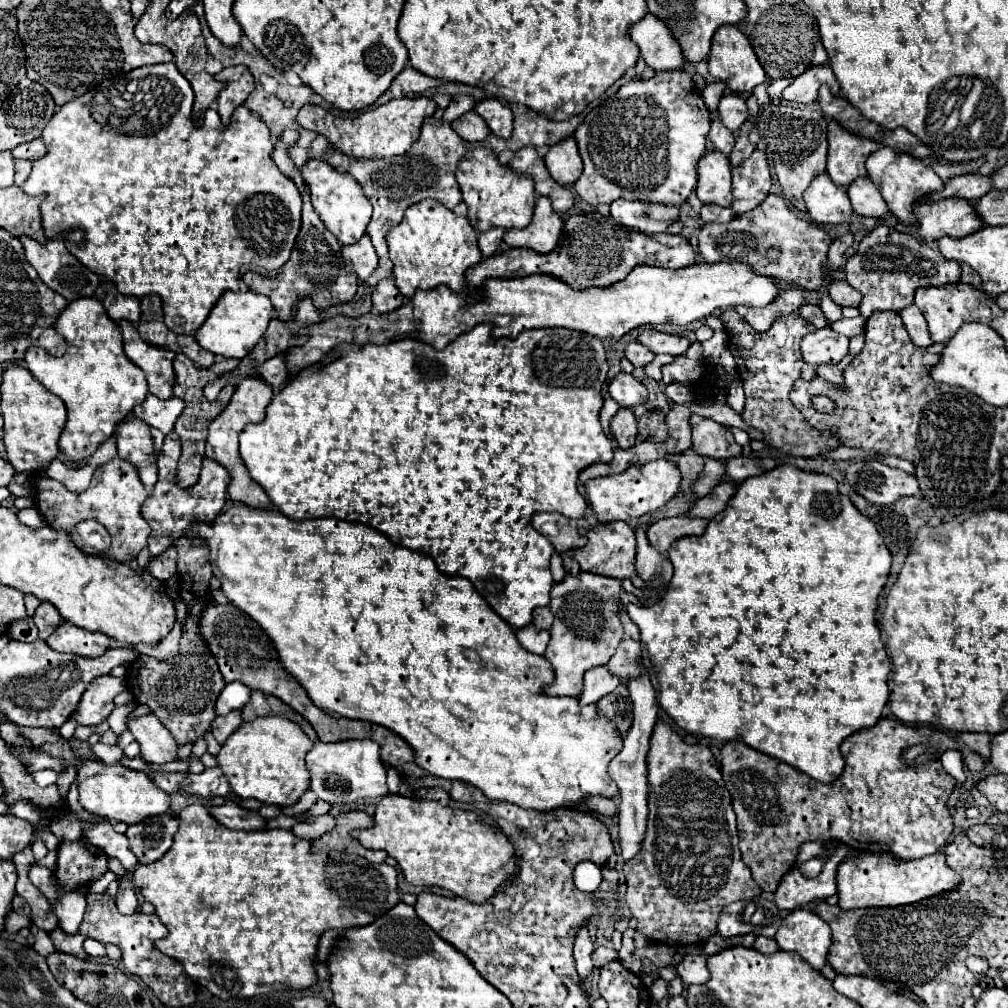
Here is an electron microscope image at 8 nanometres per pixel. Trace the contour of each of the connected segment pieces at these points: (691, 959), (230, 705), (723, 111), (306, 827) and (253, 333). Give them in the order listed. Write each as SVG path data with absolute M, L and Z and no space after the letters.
M686 955L678 967L678 977L682 979L684 985L692 983L706 983L710 979L710 973L706 969L706 955Z
M226 683L224 691L220 691L220 699L216 699L216 715L226 715L232 709L242 709L250 699L250 689L242 683Z
M734 93L720 99L716 113L718 113L720 121L724 123L724 127L728 127L730 131L736 131L748 119L746 101L740 95L734 95Z
M328 813L320 815L320 817L314 817L314 819L308 817L302 823L296 823L292 827L292 833L296 833L302 839L318 839L320 835L332 831L334 823L336 823L336 819L332 815L328 815Z
M226 291L218 299L212 313L204 321L204 325L196 331L194 337L204 349L208 349L214 355L242 359L252 351L252 347L264 335L264 331L272 319L272 313L274 313L272 301L266 295L256 295L254 291L236 291L236 293Z

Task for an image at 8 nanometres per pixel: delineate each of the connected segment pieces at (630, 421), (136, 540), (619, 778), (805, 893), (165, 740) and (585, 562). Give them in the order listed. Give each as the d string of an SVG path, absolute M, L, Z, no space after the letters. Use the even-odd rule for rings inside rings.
M618 409L618 413L610 421L610 429L622 449L628 449L636 443L636 419L632 409Z
M114 459L108 465L112 471L106 467L98 467L94 481L90 483L90 487L82 495L70 493L56 479L50 479L46 475L38 475L36 483L34 483L36 509L50 527L66 531L72 537L72 541L76 543L76 547L82 549L84 553L96 555L96 557L108 557L108 559L114 559L120 563L128 563L140 553L140 549L146 545L148 535L150 535L150 527L140 513L140 507L142 507L144 499L148 497L148 493L146 493L144 485L140 483L138 471L136 471L136 467L132 467L132 463L122 461L122 459ZM80 519L96 519L98 523L102 523L108 529L108 533L112 535L112 545L108 551L96 551L96 549L82 543L82 539L74 531L74 523L78 523Z
M642 671L642 675L638 679L632 679L628 689L630 689L630 697L634 701L634 723L632 723L628 735L624 737L622 751L608 765L608 775L614 779L614 783L620 789L618 841L624 861L632 859L638 853L638 849L642 845L642 839L644 839L644 833L646 833L648 817L648 805L646 805L646 797L648 797L646 755L648 755L648 749L650 749L652 731L654 731L656 721L658 721L658 701L656 701L654 687L652 687L652 683L648 679L648 673Z
M842 845L836 855L832 855L822 873L816 879L806 879L798 867L794 867L788 875L784 875L784 879L780 881L776 893L774 893L774 901L780 909L786 911L794 911L798 907L806 907L814 901L824 901L826 897L836 893L836 863L840 863L844 859L844 855L848 855L850 849L846 845Z
M144 715L128 721L128 731L140 743L140 755L150 763L170 763L178 761L180 745L172 733L156 719L156 715Z
M616 521L616 523L598 523L592 527L588 533L588 543L576 551L568 551L570 557L574 557L580 563L582 571L596 573L596 575L606 575L614 579L630 579L636 587L642 585L642 579L638 577L634 569L634 555L636 555L636 539L634 539L634 529L626 521Z

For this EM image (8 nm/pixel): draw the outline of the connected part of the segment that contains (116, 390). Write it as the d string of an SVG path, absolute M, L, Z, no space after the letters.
M96 297L74 299L68 303L56 317L54 329L68 345L66 353L54 357L42 347L30 347L24 355L24 363L46 389L66 403L68 421L60 437L60 449L64 451L66 461L80 461L90 457L98 445L114 433L116 423L144 401L148 383L140 367L124 355L120 327L108 319L104 305Z

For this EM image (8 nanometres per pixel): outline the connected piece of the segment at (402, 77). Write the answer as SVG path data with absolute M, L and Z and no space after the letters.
M410 65L404 67L404 71L394 79L394 83L400 87L400 91L402 91L404 95L408 95L408 93L420 95L420 93L424 93L426 89L432 89L432 87L442 85L440 79L432 79L432 77L428 77L428 75L422 75L420 71L414 71Z

